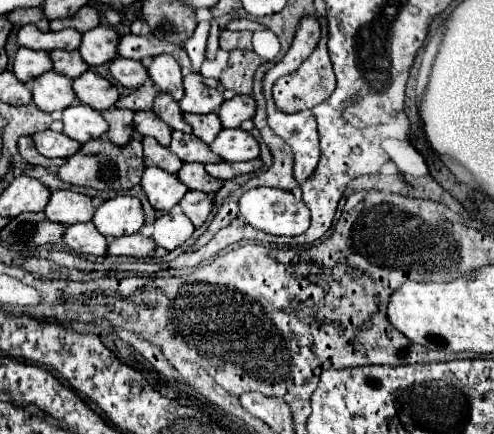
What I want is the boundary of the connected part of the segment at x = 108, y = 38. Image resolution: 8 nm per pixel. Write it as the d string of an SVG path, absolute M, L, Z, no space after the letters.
M99 25L83 33L83 39L79 45L81 59L87 61L87 65L91 67L99 67L117 55L117 41L119 41L119 35L115 33L113 27Z

